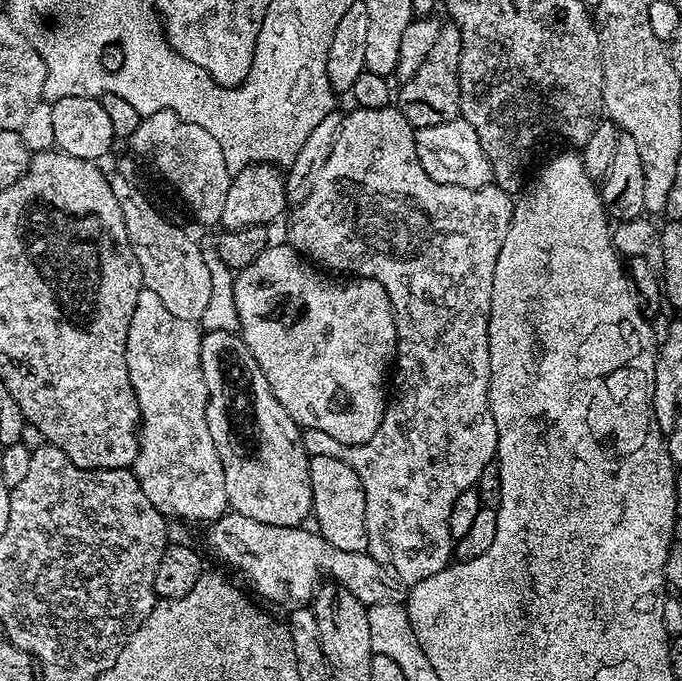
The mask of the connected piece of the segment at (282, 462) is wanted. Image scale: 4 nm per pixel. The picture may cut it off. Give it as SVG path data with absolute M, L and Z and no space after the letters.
M209 331L200 337L200 373L204 379L204 391L208 393L204 416L208 420L208 434L220 459L228 508L254 522L283 528L301 527L312 511L312 488L308 485L309 457L299 443L295 444L288 437L286 429L276 425L274 417L260 416L256 420L260 408L252 401L244 368L232 353L232 338L234 340L232 332Z

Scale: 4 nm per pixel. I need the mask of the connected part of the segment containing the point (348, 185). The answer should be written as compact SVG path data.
M395 107L356 108L340 121L340 129L336 131L336 139L328 149L328 157L324 165L311 177L310 187L303 193L304 201L296 208L292 221L288 224L287 243L301 257L309 256L328 268L341 268L348 274L363 274L384 287L396 318L396 350L394 353L394 372L396 368L396 397L387 401L384 419L378 430L364 444L348 446L343 449L342 459L349 468L356 471L360 480L360 488L364 491L364 534L366 552L377 565L389 568L405 586L411 586L438 574L450 563L450 540L448 519L452 513L452 503L468 488L473 487L480 477L485 475L484 468L493 463L496 454L496 429L486 419L486 396L476 389L476 376L472 373L472 364L468 361L468 351L472 348L472 299L476 296L476 287L480 284L480 271L487 269L496 259L496 251L500 248L500 238L510 215L510 196L495 186L486 188L455 188L449 184L439 184L428 177L420 165L414 162L412 133L414 129L402 113Z

